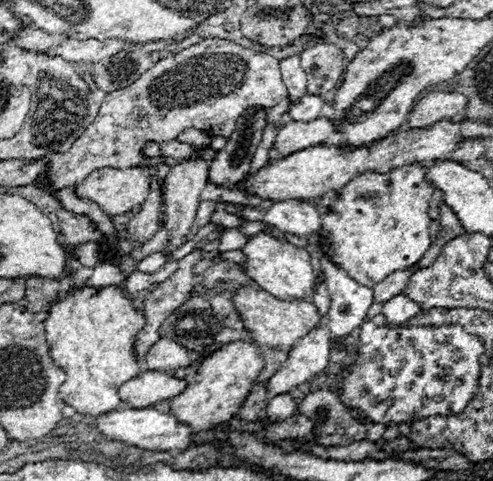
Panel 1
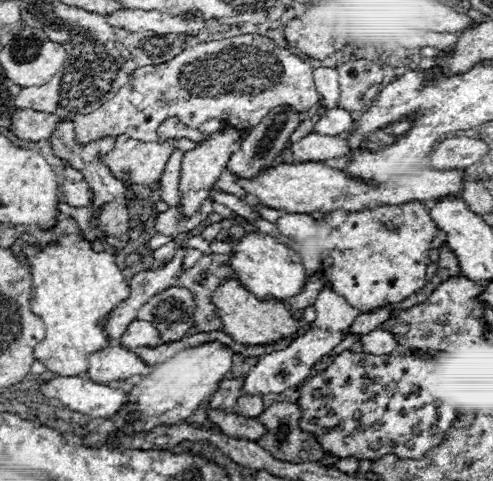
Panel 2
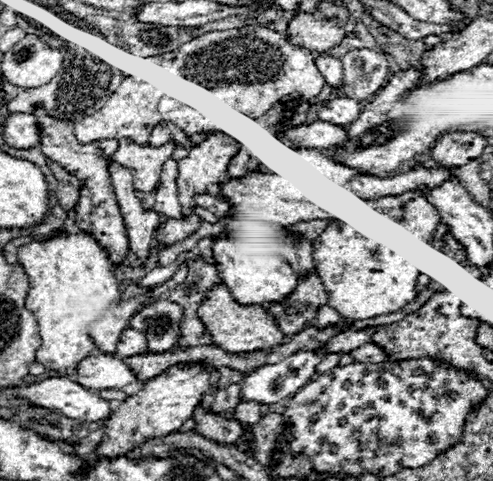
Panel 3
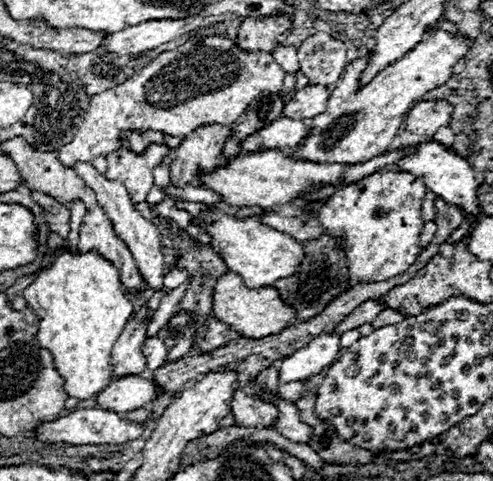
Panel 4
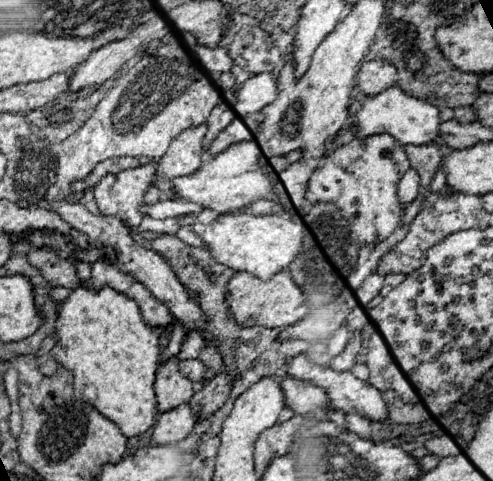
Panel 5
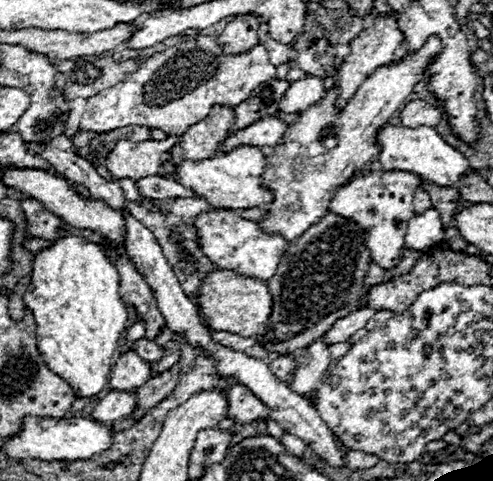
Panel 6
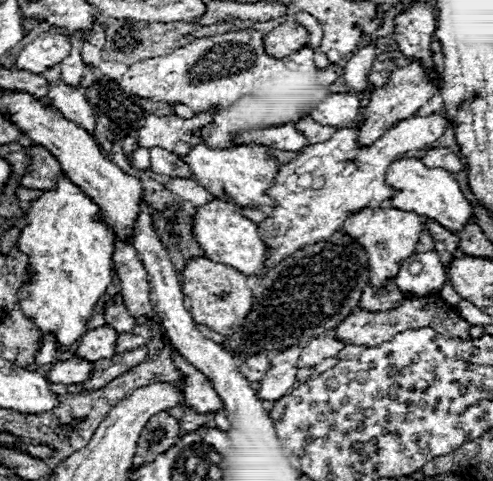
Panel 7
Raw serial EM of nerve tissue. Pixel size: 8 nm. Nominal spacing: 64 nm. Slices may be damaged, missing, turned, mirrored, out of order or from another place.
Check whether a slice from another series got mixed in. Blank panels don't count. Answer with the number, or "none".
none

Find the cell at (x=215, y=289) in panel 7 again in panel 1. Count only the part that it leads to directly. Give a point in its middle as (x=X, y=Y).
(x=280, y=325)

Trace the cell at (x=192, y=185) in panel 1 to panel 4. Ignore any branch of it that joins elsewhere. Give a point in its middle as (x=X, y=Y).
(x=200, y=152)

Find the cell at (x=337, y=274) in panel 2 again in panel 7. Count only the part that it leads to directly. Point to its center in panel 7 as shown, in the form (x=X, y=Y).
(x=390, y=236)

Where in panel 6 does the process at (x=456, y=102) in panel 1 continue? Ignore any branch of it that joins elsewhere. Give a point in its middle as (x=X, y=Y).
(x=417, y=113)

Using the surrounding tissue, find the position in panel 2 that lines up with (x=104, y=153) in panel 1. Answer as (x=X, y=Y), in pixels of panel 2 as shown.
(x=126, y=125)

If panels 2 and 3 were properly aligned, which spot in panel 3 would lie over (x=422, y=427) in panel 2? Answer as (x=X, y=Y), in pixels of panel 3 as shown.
(x=418, y=435)

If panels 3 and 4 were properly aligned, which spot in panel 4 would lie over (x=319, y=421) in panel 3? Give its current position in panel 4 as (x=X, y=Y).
(x=359, y=391)

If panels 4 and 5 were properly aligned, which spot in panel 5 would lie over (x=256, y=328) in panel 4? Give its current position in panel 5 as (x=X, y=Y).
(x=288, y=316)

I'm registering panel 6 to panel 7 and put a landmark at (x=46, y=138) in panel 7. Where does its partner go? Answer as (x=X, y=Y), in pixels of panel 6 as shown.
(x=27, y=190)

